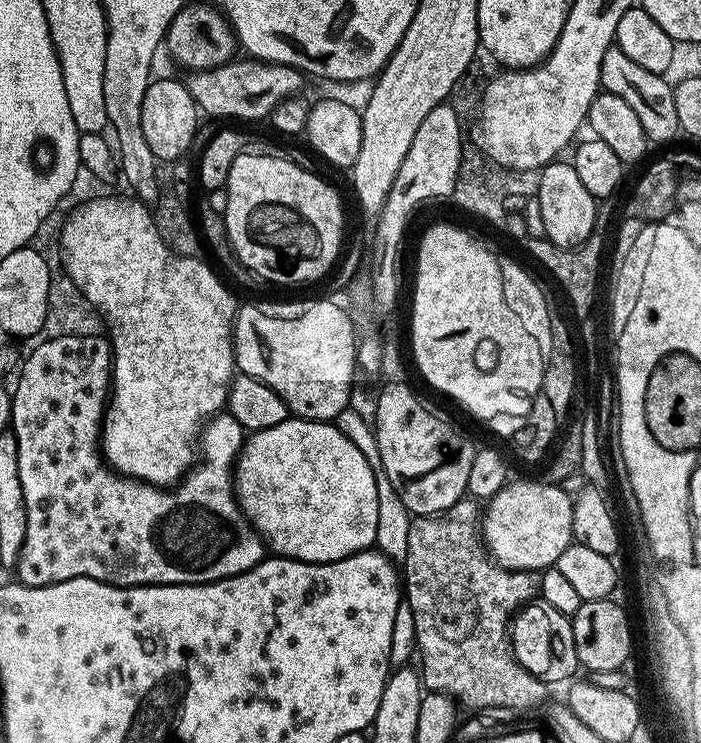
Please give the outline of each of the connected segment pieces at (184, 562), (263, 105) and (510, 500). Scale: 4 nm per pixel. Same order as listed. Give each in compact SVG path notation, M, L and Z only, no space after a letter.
M90 336L90 337L60 337L50 338L49 341L41 341L41 345L38 349L34 350L29 357L22 360L22 363L18 368L18 377L20 381L17 382L16 388L12 392L12 422L10 425L11 432L16 436L16 445L18 446L18 474L20 475L20 481L22 482L22 494L24 495L24 501L26 502L26 542L22 542L22 550L18 554L18 562L14 569L15 579L19 583L26 586L50 586L54 582L66 582L70 578L94 578L98 582L106 582L107 584L117 584L123 588L129 588L130 586L138 586L139 584L209 584L215 580L225 580L231 576L237 576L242 574L246 570L250 570L259 564L261 560L266 556L266 545L259 532L253 528L252 523L245 516L244 511L240 509L240 501L237 500L234 491L234 465L236 463L237 456L244 450L244 441L246 439L246 430L238 422L238 418L234 418L231 412L225 410L223 412L217 412L211 420L204 426L203 432L200 433L198 441L199 460L198 463L185 475L184 479L179 481L175 486L157 486L155 484L145 484L143 480L133 480L131 476L122 476L119 472L113 470L106 463L100 446L100 430L102 427L102 421L104 413L106 411L106 401L110 396L110 373L112 371L112 350L109 341L104 336Z
M233 58L214 69L193 71L186 83L188 92L196 99L196 107L208 116L229 116L229 121L264 120L271 117L278 102L295 96L301 91L302 73L298 68L285 64L268 64L265 60Z
M543 479L516 480L504 485L498 494L487 501L482 512L482 539L488 555L511 572L535 572L556 565L562 558L562 550L574 543L572 539L572 502L573 497L563 491L559 484L545 484Z

